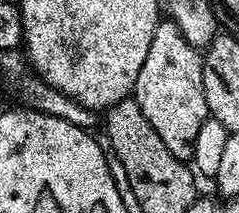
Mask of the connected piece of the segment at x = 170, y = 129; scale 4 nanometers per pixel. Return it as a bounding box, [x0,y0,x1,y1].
[134,18,209,161]

